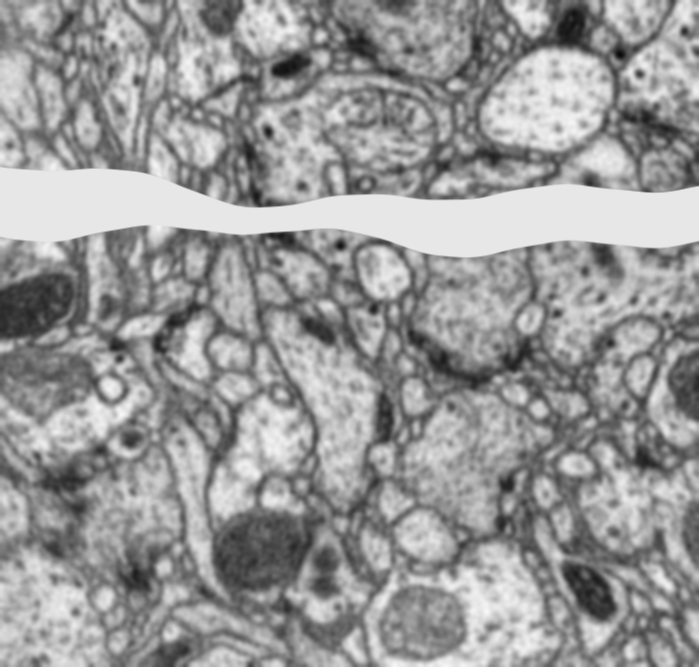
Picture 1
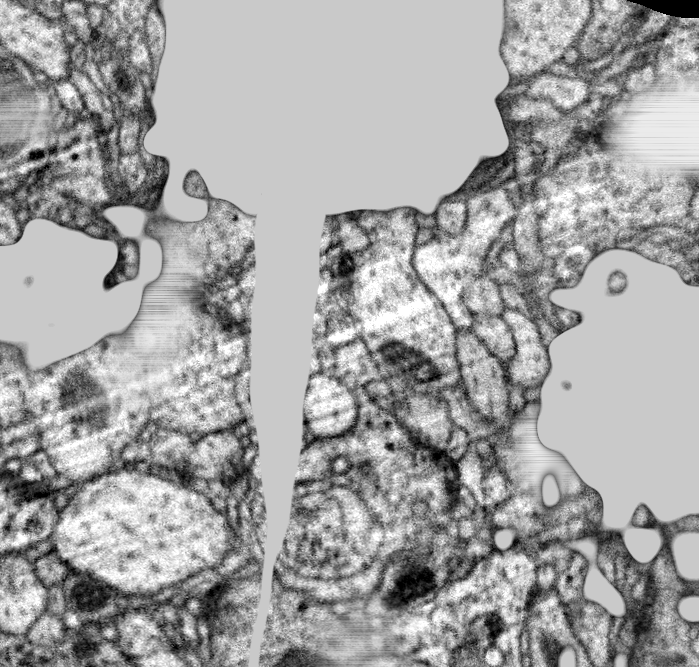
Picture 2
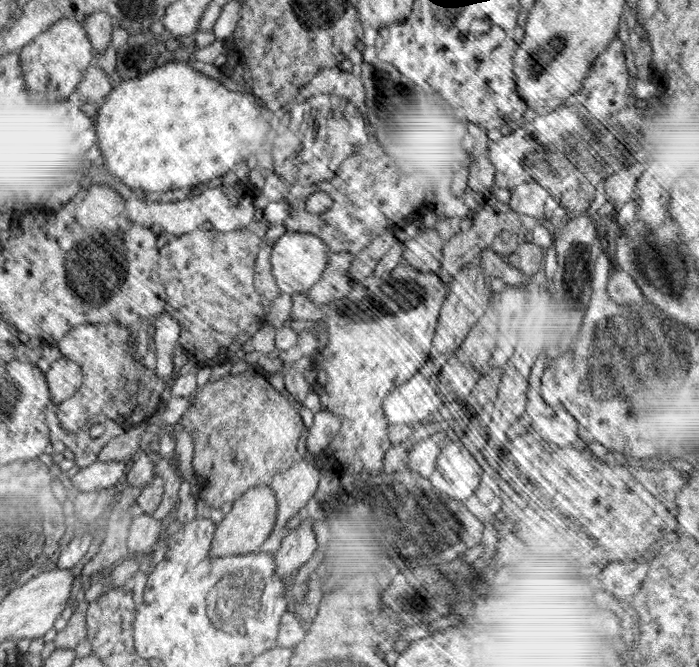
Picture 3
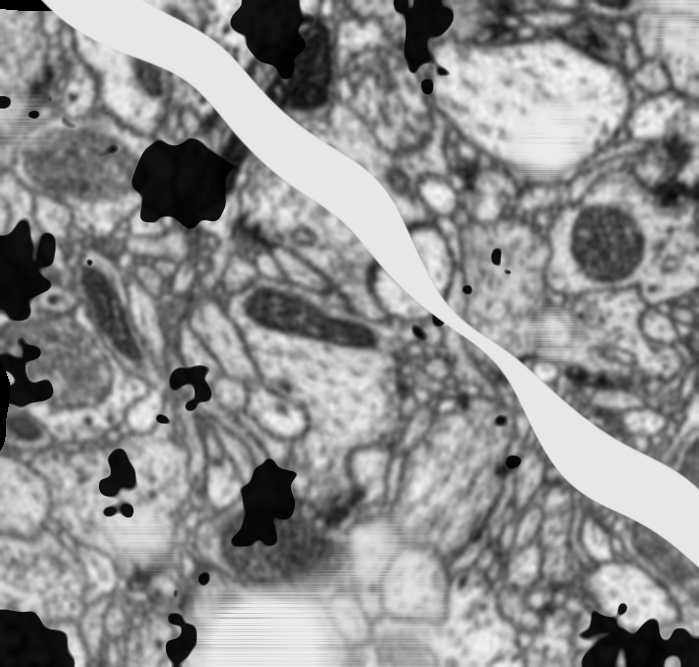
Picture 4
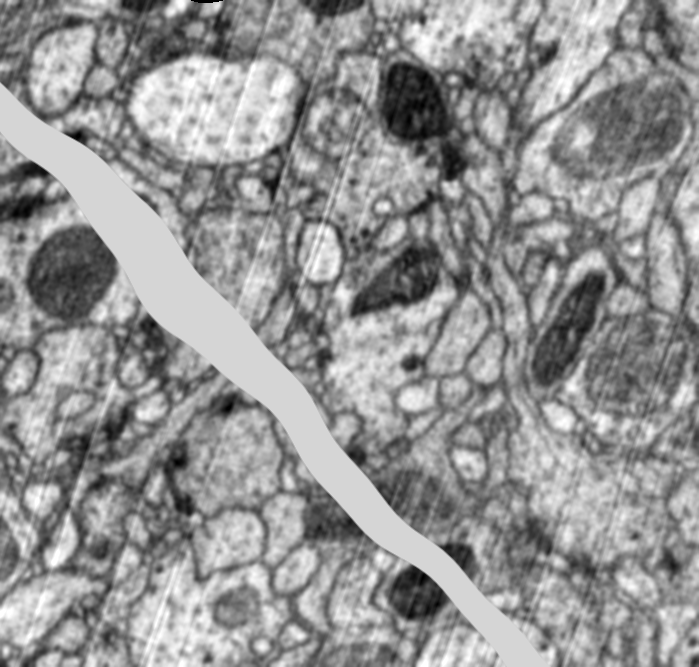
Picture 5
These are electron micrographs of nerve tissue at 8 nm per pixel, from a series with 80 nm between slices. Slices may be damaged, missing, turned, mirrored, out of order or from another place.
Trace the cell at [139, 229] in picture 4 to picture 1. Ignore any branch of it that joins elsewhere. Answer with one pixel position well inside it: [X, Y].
[163, 166]

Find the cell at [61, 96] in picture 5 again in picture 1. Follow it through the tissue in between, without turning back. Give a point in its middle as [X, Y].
[637, 3]

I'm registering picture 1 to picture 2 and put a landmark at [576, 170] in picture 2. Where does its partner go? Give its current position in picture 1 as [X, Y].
[155, 547]

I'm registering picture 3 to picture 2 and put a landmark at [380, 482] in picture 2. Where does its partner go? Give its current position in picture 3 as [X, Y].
[363, 188]

